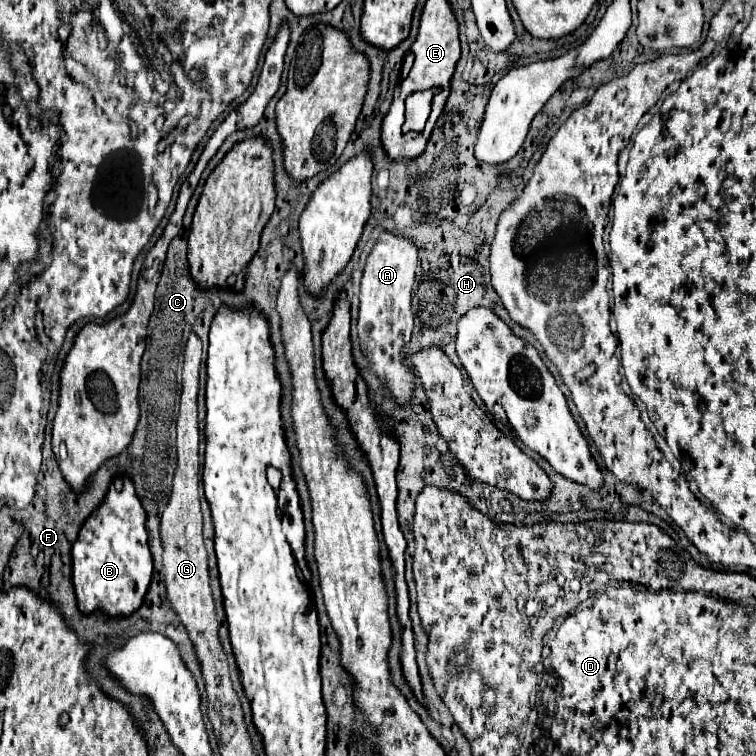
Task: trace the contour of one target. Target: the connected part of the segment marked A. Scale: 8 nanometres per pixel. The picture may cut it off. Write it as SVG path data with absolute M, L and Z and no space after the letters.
M384 231L372 253L368 255L366 269L360 285L360 315L358 315L358 337L362 347L372 361L376 373L386 379L388 387L396 395L396 399L406 405L412 393L414 375L408 371L402 359L402 349L412 337L414 313L412 313L412 287L416 281L416 265L418 265L420 247L404 235Z

